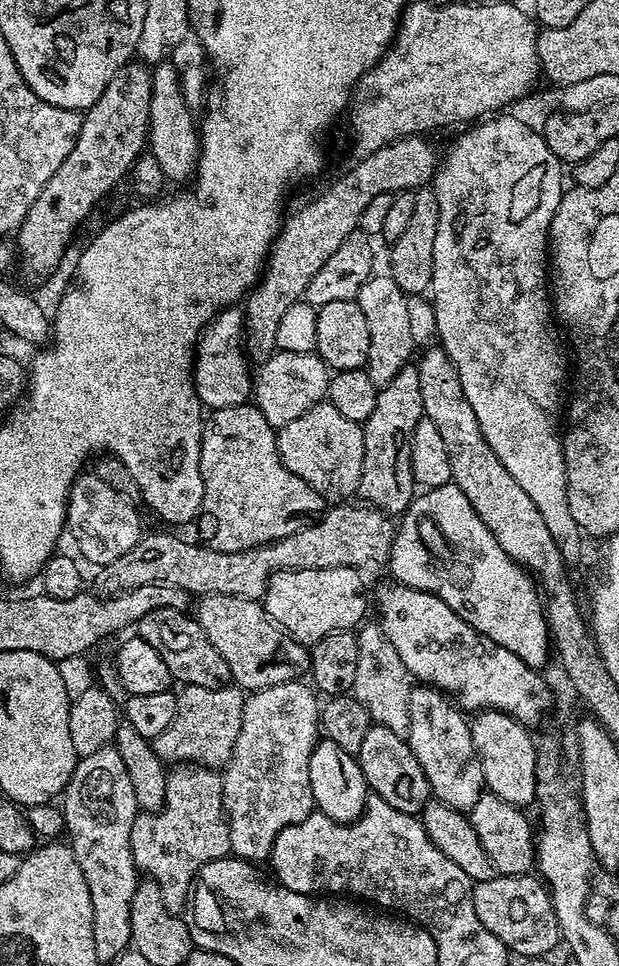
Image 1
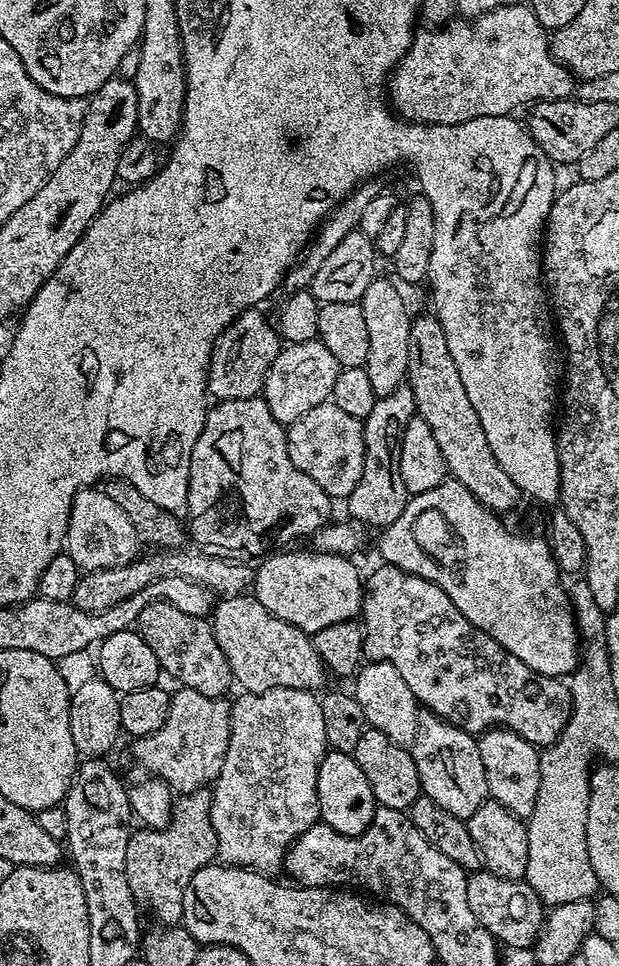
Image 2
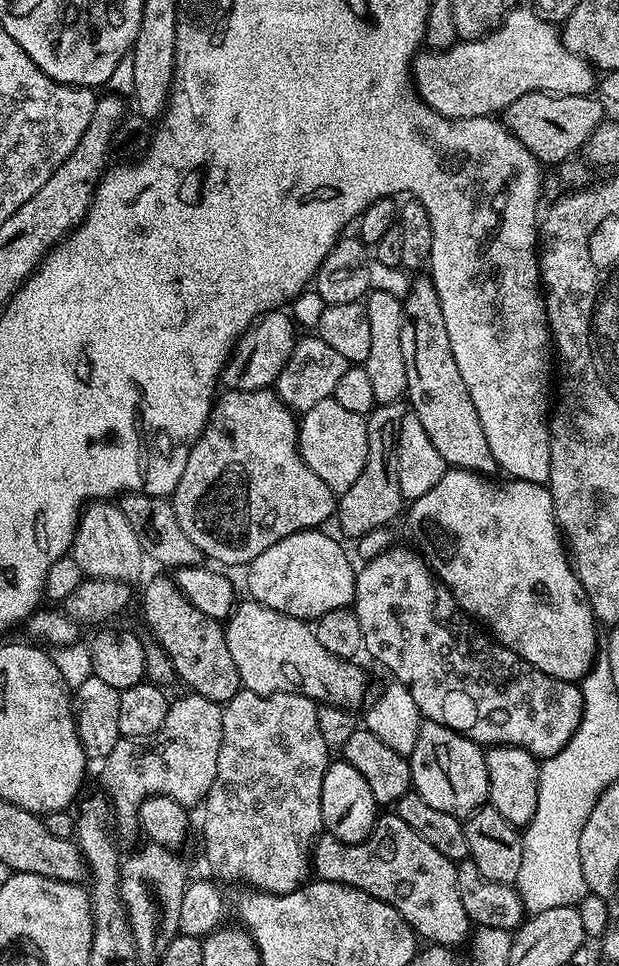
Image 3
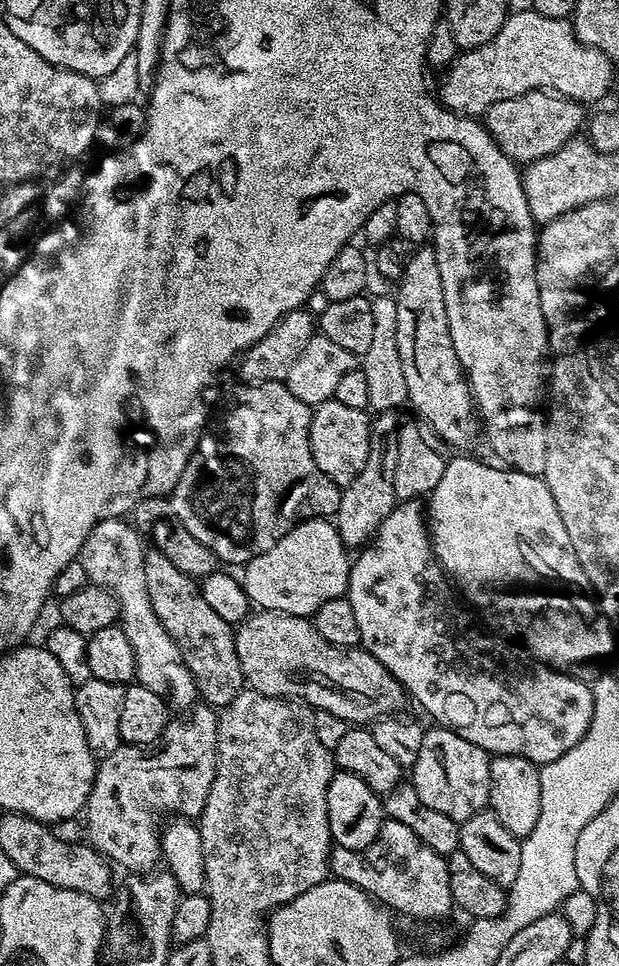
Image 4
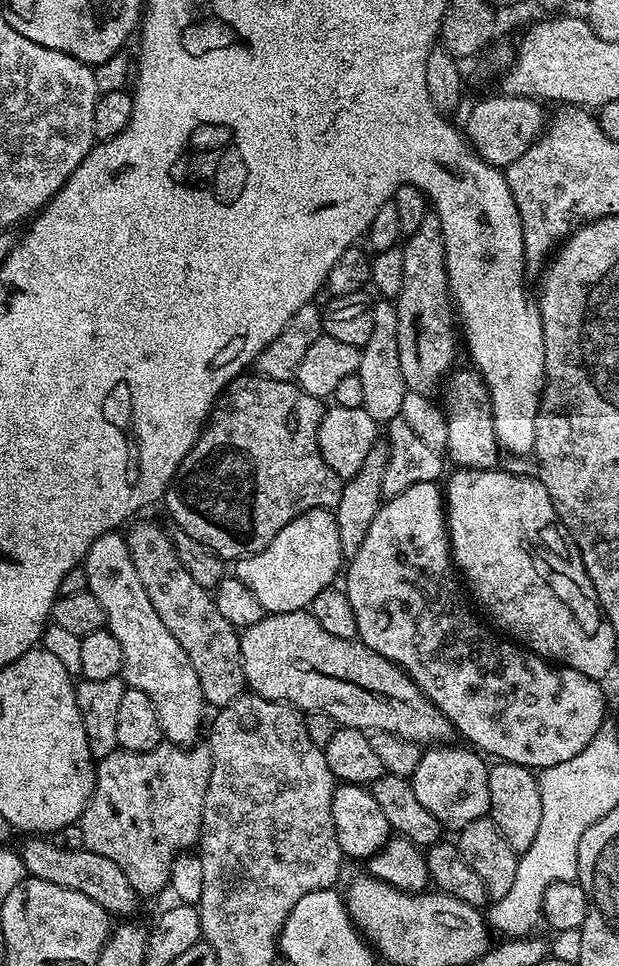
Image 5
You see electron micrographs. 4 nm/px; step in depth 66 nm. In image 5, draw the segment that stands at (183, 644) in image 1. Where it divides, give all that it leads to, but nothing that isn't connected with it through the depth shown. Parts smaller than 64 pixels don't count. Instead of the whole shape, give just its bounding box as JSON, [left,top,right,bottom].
[126,520,246,709]

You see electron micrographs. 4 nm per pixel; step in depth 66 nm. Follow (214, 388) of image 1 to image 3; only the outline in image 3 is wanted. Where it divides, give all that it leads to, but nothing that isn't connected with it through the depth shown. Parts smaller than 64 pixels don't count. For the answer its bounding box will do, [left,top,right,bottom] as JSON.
[222,310,298,392]

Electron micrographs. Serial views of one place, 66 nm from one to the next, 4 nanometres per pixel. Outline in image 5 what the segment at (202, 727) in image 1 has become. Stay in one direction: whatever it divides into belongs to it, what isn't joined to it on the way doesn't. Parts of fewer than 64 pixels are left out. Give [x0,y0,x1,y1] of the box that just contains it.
[78,742,212,898]

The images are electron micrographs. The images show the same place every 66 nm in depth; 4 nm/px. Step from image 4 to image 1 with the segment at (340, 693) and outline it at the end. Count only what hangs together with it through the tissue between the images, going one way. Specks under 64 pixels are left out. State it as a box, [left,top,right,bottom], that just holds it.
[194,594,309,690]

